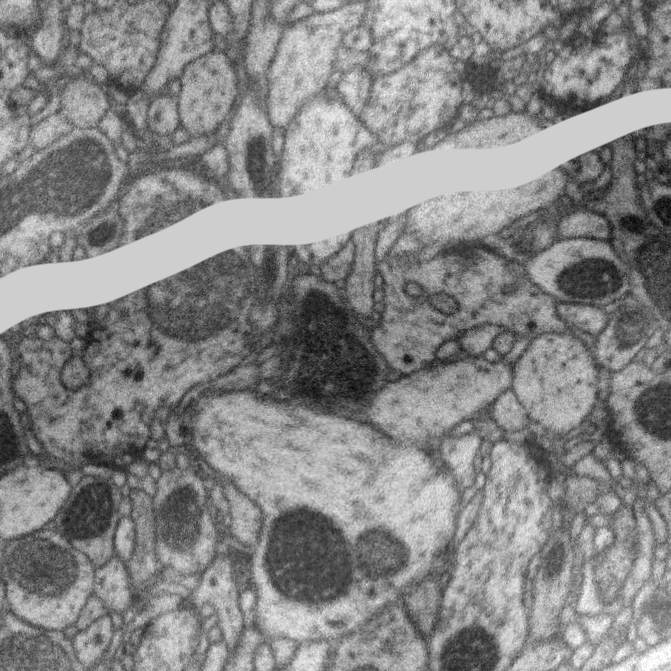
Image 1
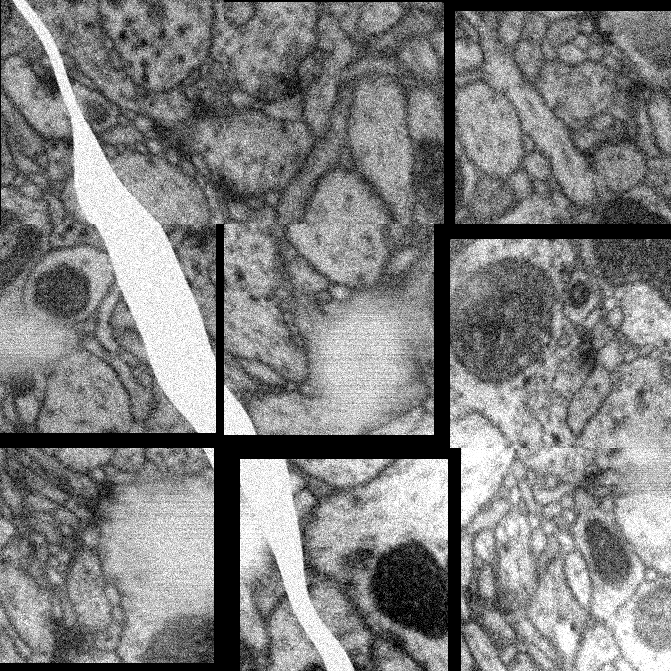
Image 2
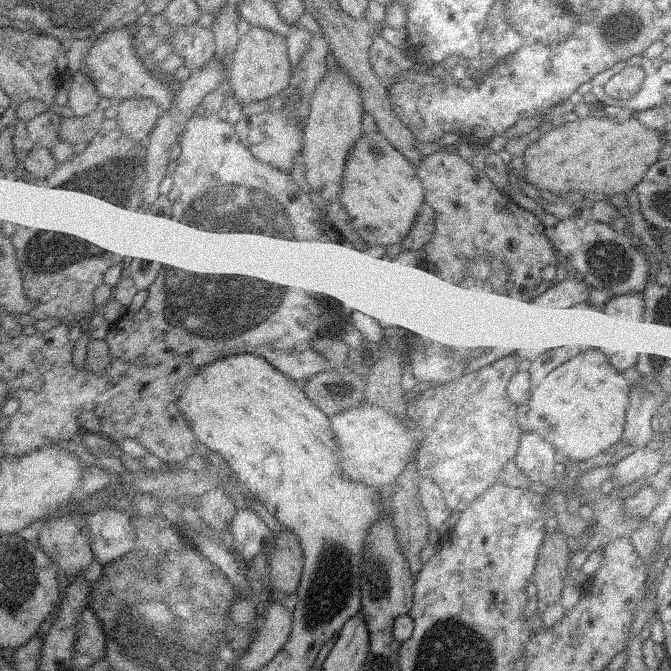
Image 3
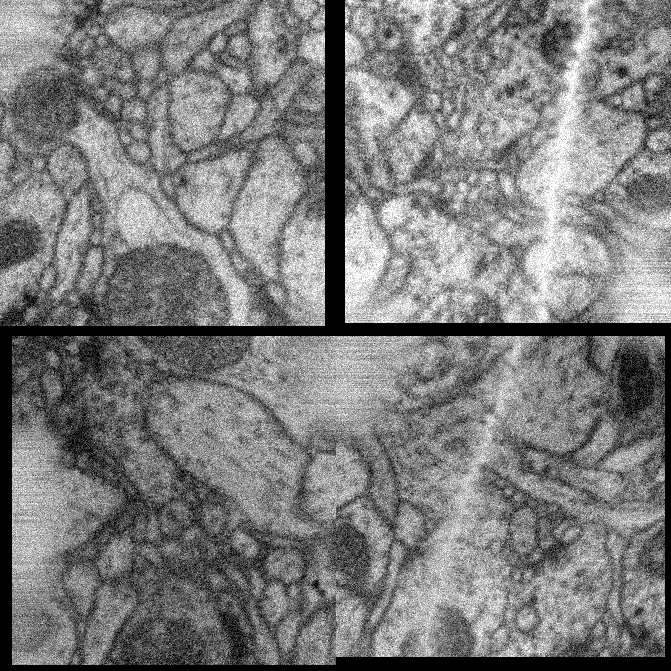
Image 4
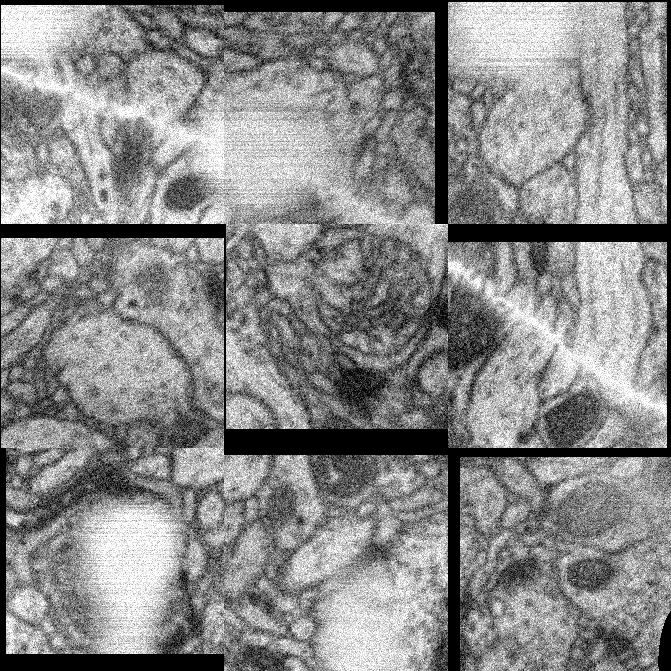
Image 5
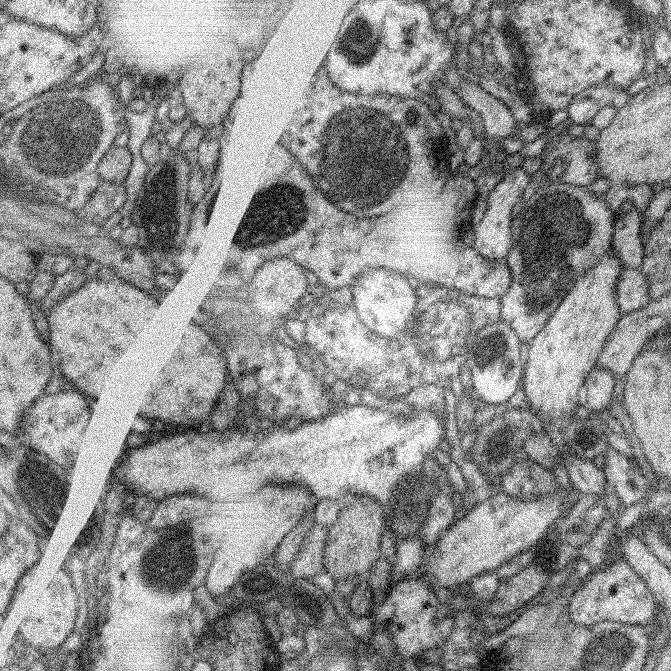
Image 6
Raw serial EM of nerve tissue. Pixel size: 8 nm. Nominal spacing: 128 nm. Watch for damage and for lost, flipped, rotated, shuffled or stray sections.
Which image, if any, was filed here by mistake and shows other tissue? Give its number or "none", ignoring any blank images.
none

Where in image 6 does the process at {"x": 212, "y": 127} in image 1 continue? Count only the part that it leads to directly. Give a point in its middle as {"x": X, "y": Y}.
{"x": 210, "y": 87}

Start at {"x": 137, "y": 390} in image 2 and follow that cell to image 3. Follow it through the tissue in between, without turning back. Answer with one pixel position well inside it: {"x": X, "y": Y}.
{"x": 547, "y": 363}

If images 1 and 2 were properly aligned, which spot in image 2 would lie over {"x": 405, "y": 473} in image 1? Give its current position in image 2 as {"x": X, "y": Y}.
{"x": 345, "y": 504}

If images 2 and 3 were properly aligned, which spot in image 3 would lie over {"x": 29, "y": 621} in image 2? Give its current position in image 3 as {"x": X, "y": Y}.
{"x": 600, "y": 635}

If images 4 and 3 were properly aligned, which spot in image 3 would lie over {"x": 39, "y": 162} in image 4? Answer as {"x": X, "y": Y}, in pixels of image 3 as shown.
{"x": 114, "y": 117}

